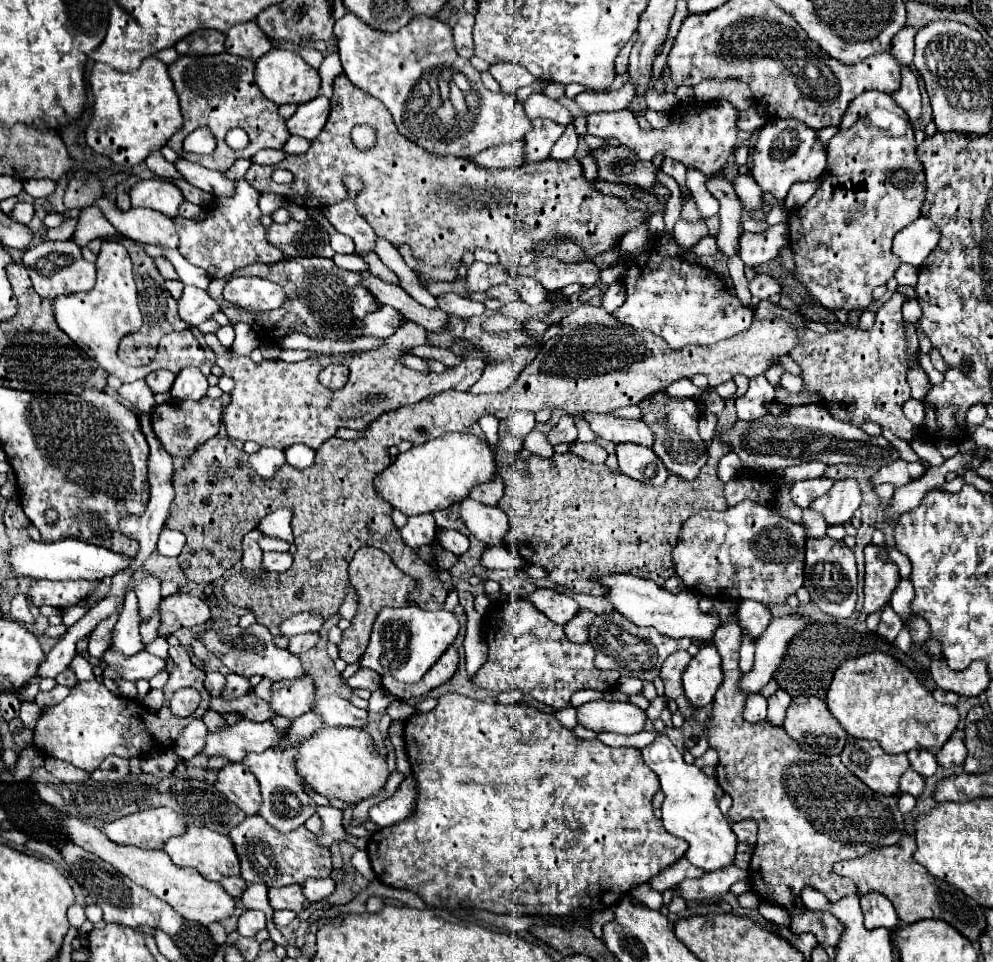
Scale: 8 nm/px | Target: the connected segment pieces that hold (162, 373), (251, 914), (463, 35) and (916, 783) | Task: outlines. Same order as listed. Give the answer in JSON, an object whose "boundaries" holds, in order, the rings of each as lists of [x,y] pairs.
{"boundaries":[[[[156,370],[156,372],[150,372],[148,376],[146,376],[146,384],[148,384],[148,388],[154,392],[154,394],[158,394],[158,392],[168,392],[170,388],[172,388],[172,384],[174,384],[174,374],[172,372],[168,372],[168,370]]],[[[246,910],[238,920],[238,932],[240,936],[256,936],[260,930],[266,928],[266,918],[262,912]]],[[[462,12],[456,26],[454,26],[454,44],[456,52],[470,60],[474,56],[474,42],[472,42],[472,26],[474,26],[474,16],[468,12]]],[[[908,768],[908,772],[900,778],[900,792],[920,796],[922,790],[924,790],[924,778],[918,772],[914,772],[912,768]]]]}

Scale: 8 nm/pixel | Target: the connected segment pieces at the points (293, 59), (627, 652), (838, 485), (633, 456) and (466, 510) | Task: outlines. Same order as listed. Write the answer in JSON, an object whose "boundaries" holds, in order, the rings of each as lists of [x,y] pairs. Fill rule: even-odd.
{"boundaries":[[[[272,48],[270,52],[266,52],[258,62],[256,62],[256,86],[260,88],[260,92],[274,104],[286,104],[286,102],[294,102],[294,104],[304,104],[314,100],[320,94],[320,76],[318,72],[308,66],[296,52],[288,52],[288,50],[278,50]]],[[[612,612],[608,618],[596,616],[592,626],[590,626],[590,644],[596,650],[596,666],[600,670],[616,670],[624,676],[638,676],[640,680],[654,680],[660,674],[660,668],[666,660],[666,656],[678,652],[678,650],[688,650],[692,644],[690,640],[674,640],[668,636],[658,634],[654,628],[640,628],[620,616],[618,612]],[[628,634],[640,638],[640,640],[628,640]]],[[[856,478],[834,480],[834,486],[820,498],[816,498],[810,508],[818,510],[828,524],[844,524],[860,508],[862,488]]],[[[630,442],[618,444],[616,456],[618,456],[622,474],[626,474],[632,480],[638,480],[642,484],[662,486],[670,476],[666,466],[658,460],[658,456],[648,446],[630,444]]],[[[462,500],[460,514],[466,528],[486,546],[506,546],[508,516],[498,506],[478,504],[476,500]]]]}

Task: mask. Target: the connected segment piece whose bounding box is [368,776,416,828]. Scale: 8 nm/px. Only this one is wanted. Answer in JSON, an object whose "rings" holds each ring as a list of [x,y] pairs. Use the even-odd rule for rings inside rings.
{"rings":[[[408,776],[400,784],[400,788],[396,790],[394,796],[390,796],[388,800],[370,808],[368,820],[376,826],[382,826],[382,828],[390,826],[390,824],[396,824],[412,812],[414,800],[416,800],[416,782],[414,782],[412,776]]]}

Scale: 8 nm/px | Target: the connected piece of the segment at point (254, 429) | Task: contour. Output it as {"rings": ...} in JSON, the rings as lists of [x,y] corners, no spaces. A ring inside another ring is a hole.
{"rings":[[[406,322],[378,348],[360,354],[316,356],[296,364],[282,360],[264,360],[256,364],[250,360],[250,356],[236,356],[232,350],[226,350],[216,356],[216,364],[224,370],[224,374],[236,380],[236,388],[230,394],[230,404],[224,410],[226,432],[232,440],[254,440],[260,446],[274,446],[280,450],[286,450],[292,444],[306,444],[308,448],[318,450],[328,438],[336,436],[338,428],[366,430],[384,412],[420,402],[436,392],[466,392],[486,368],[484,360],[464,358],[462,364],[448,368],[444,374],[422,374],[410,370],[402,364],[402,356],[420,344],[426,344],[426,330],[422,330],[422,326],[416,322]],[[328,362],[348,366],[350,376],[344,388],[330,390],[318,382],[318,372]]]}

